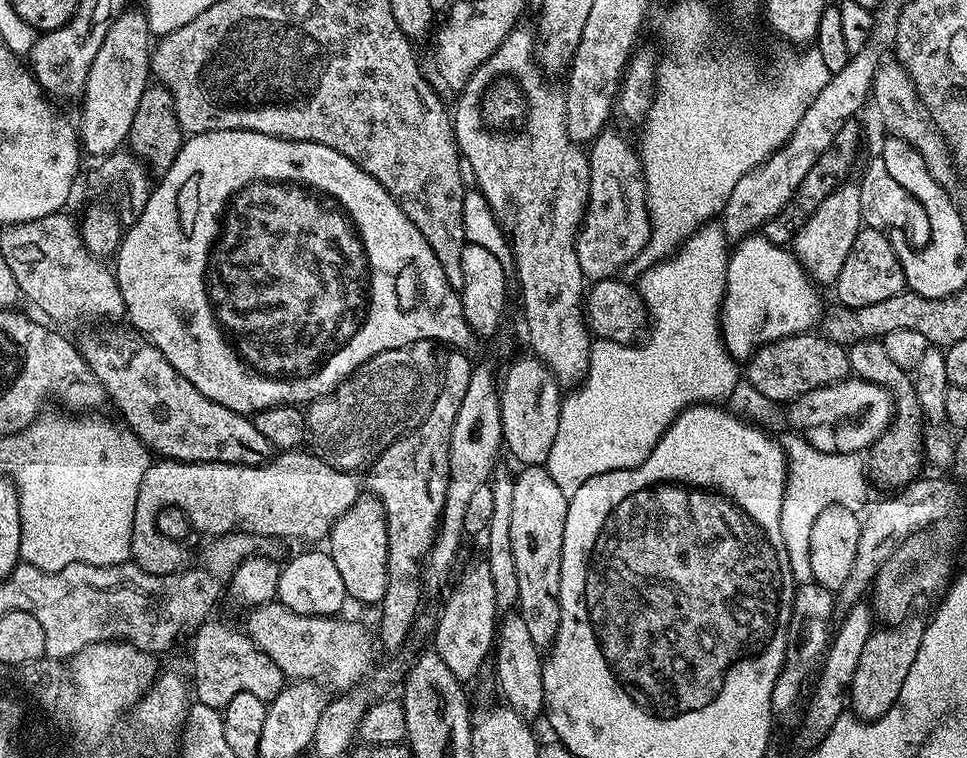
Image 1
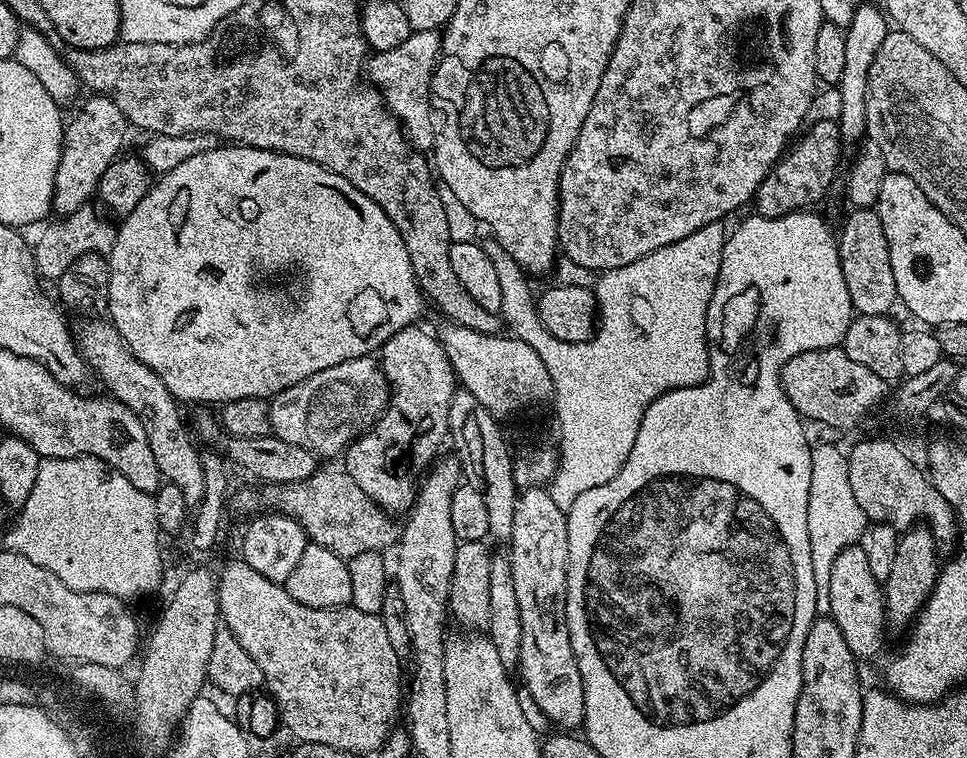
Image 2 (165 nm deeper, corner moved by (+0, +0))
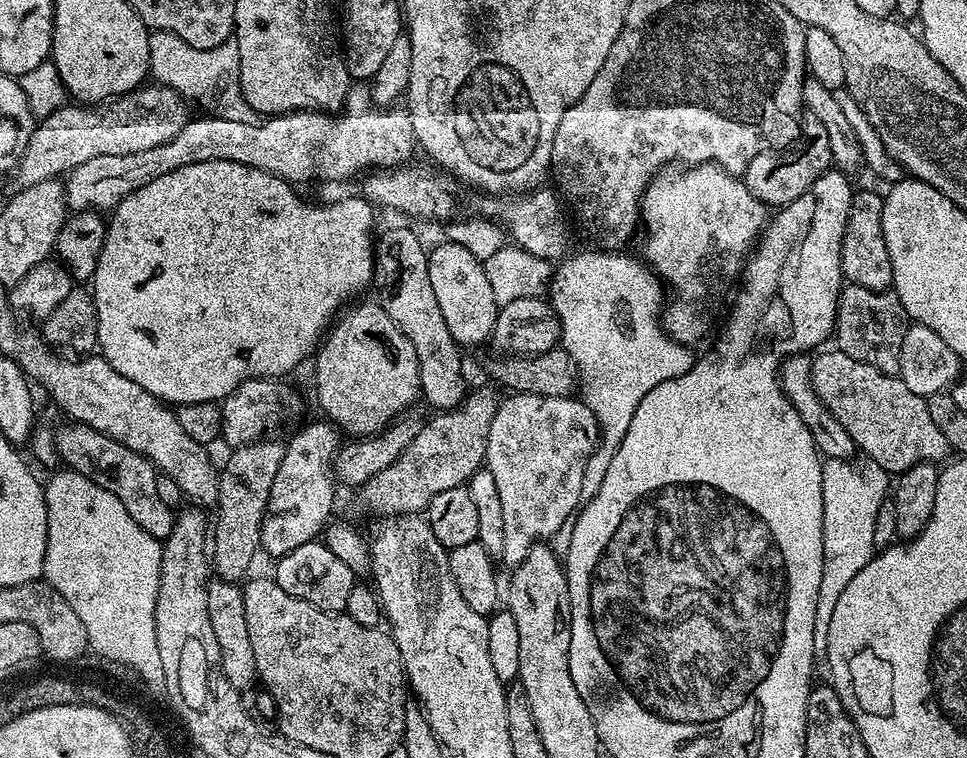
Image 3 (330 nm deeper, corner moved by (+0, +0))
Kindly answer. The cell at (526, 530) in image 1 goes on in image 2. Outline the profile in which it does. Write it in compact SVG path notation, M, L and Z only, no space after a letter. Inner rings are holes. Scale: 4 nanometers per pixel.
M547 487L525 488L516 497L516 505L514 506L514 530L510 541L510 559L512 562L512 573L514 574L514 590L518 593L518 610L522 610L522 654L520 655L520 663L518 665L518 673L524 679L522 684L523 691L528 692L537 702L538 708L544 714L548 722L557 724L560 730L576 730L583 725L584 722L584 683L582 682L582 674L580 667L576 661L576 645L574 643L574 632L570 627L570 601L568 598L568 517L554 503L554 498L550 498Z

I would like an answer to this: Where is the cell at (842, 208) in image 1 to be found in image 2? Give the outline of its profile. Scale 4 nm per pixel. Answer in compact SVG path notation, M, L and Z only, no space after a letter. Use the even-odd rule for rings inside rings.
M857 3L854 18L845 31L846 38L846 63L842 70L842 78L838 85L842 98L842 114L838 121L840 138L845 145L859 145L865 139L868 123L866 122L866 98L868 97L868 79L870 66L874 66L874 54L878 54L878 46L886 42L890 31L890 21L883 9L872 4Z

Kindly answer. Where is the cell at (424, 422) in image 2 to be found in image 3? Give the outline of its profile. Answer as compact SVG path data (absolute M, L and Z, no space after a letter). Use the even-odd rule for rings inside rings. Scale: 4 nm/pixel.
M379 303L355 304L345 307L339 313L315 353L316 400L321 410L329 416L325 417L345 433L348 431L349 437L371 438L383 432L397 416L407 413L411 409L408 407L416 399L421 399L420 367L418 354L414 354L414 346L410 346L410 338L406 338L406 334L394 326Z

